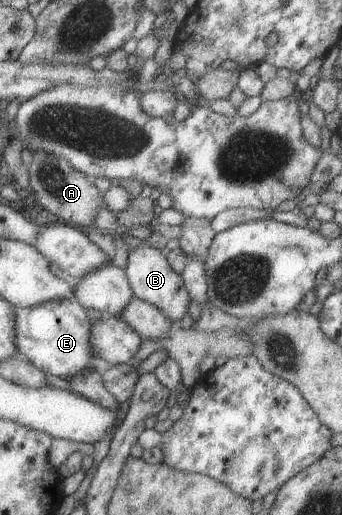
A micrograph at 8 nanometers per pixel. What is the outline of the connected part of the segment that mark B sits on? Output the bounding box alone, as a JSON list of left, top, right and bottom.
[125,242,193,324]

